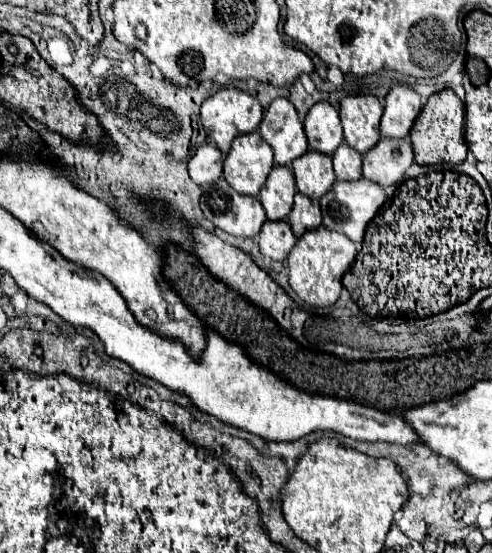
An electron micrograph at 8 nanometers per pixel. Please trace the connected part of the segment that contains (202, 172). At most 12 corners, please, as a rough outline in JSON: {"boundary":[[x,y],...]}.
{"boundary":[[200,145],[188,173],[200,187],[222,177],[222,153]]}

